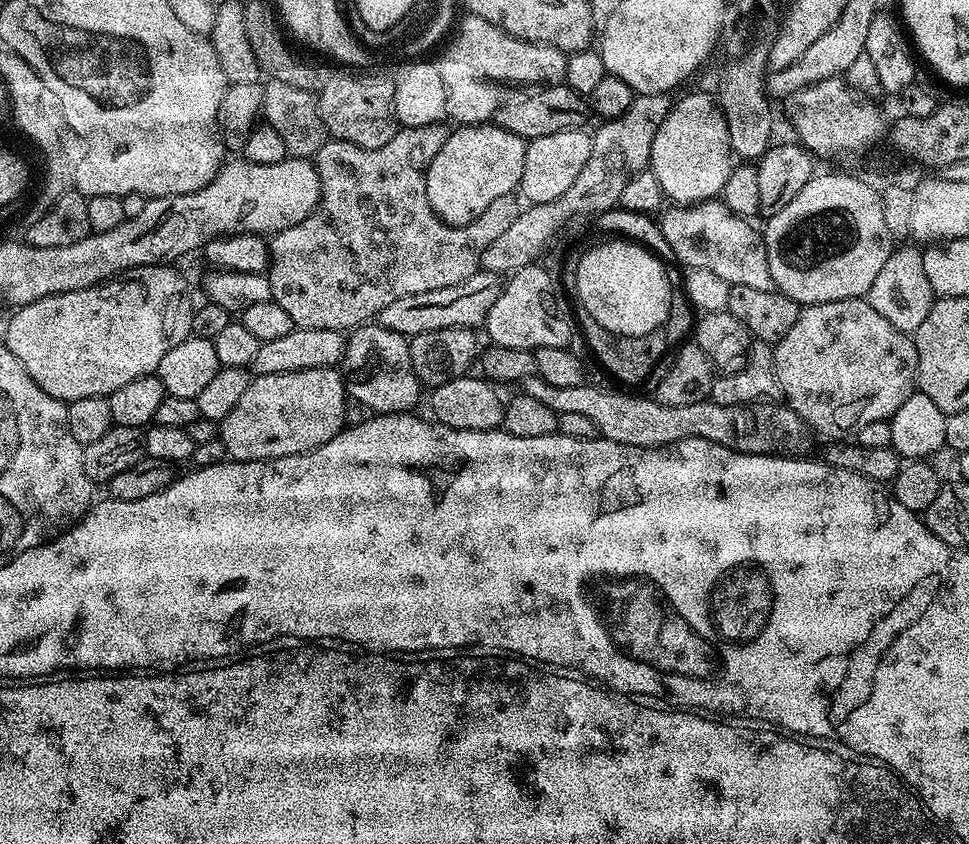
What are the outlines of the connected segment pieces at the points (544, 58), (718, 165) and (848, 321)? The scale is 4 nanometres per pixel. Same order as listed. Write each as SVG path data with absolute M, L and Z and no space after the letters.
M465 15L452 45L438 60L442 82L446 85L448 116L456 119L460 126L473 123L472 92L476 96L484 95L484 104L489 110L495 110L501 104L513 104L529 90L558 88L564 84L568 56L549 44L532 44L528 40L519 40L509 32L501 30L499 24L486 22L486 18Z
M706 94L677 99L654 136L648 167L662 186L665 197L678 206L693 206L715 199L723 193L735 165L725 116L715 99Z
M866 298L839 300L801 307L798 322L772 349L780 391L789 408L804 419L813 433L821 432L832 438L848 438L858 426L879 420L891 421L892 415L917 391L916 341L911 335L886 322Z

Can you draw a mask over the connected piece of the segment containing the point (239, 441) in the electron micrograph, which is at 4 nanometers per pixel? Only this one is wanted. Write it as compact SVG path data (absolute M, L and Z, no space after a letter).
M336 368L253 375L234 410L219 421L218 438L233 460L273 460L309 452L344 431L344 411L348 404L344 377Z

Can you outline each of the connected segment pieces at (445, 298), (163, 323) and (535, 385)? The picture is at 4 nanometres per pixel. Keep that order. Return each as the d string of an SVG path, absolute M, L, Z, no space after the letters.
M478 270L470 278L458 282L458 286L442 286L442 290L426 290L426 294L410 294L410 298L398 298L398 302L390 302L390 306L380 312L378 323L386 330L394 330L409 338L443 328L476 330L483 325L501 287L502 280L497 273Z
M151 264L141 268L130 268L127 272L122 272L119 276L113 276L112 279L105 280L102 284L90 286L86 290L70 290L62 294L38 298L38 302L19 305L13 311L16 313L9 318L8 325L4 328L2 343L10 350L10 354L14 354L14 358L18 358L18 362L22 362L26 374L30 374L30 378L34 378L34 382L38 382L38 386L42 386L42 390L46 390L46 394L65 402L71 402L78 398L94 398L95 396L109 397L114 390L126 386L126 382L134 382L134 378L153 375L158 362L162 362L164 355L170 350L174 350L174 346L178 346L178 342L187 340L192 331L194 309L192 303L188 301L190 284L189 281L184 281L182 273L175 272L172 268L175 267L168 264Z
M538 375L522 381L523 395L538 398L538 402L550 406L550 410L557 414L582 414L590 418L603 439L635 448L666 448L673 443L672 424L668 421L670 409L659 404L651 395L627 396L624 392L611 392L608 388L596 387L600 386L588 382L582 386L550 386L550 382Z

